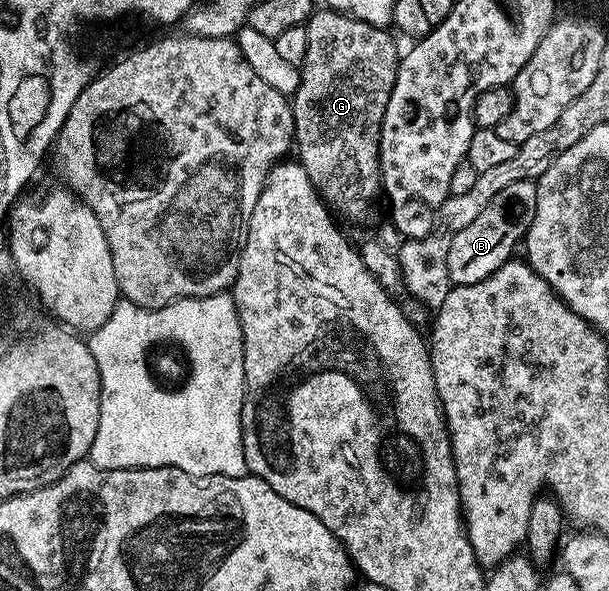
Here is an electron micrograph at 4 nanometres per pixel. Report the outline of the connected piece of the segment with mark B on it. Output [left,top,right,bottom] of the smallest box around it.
[447,181,537,285]

